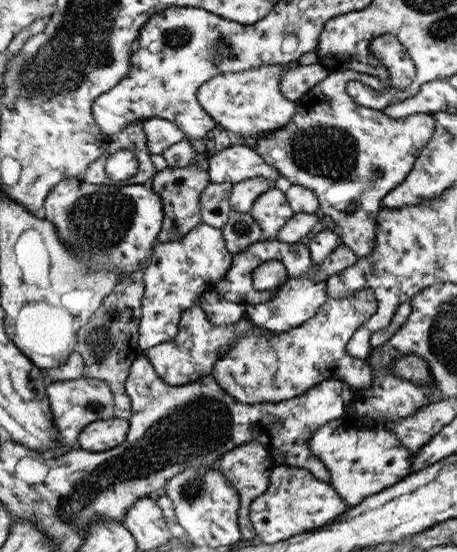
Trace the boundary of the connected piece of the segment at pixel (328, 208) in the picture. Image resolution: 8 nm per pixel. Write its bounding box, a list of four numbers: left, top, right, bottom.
[253,70,437,258]

